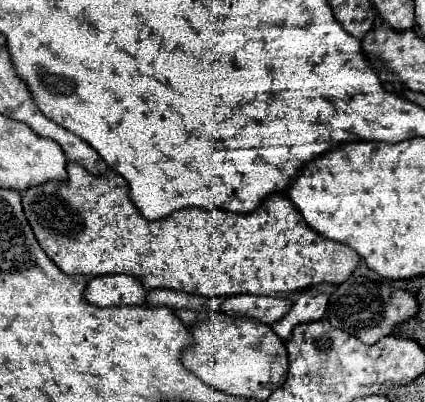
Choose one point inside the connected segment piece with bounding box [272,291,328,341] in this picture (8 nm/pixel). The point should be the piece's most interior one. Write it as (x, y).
(307, 307)

